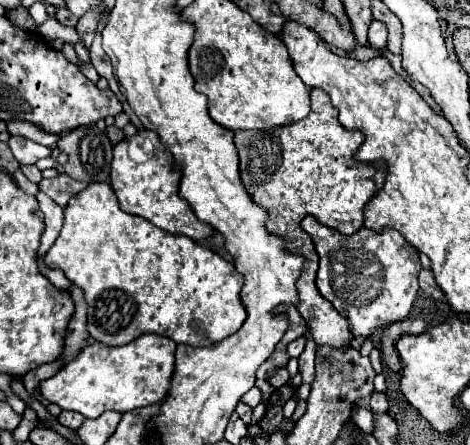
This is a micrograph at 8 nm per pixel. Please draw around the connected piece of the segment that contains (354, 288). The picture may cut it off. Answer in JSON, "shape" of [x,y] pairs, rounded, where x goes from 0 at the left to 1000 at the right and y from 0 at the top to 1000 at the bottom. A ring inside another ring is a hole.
{"shape":[[[666,483],[649,488],[640,510],[666,533],[679,569],[674,649],[726,708],[743,712],[755,757],[785,757],[794,739],[857,721],[870,708],[891,654],[887,618],[896,609],[896,591],[887,564],[845,515],[819,515],[802,524],[768,510],[760,524],[734,533],[721,519],[683,506]],[[717,564],[730,564],[743,573],[743,582],[726,587]]]}

